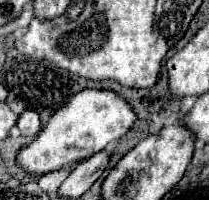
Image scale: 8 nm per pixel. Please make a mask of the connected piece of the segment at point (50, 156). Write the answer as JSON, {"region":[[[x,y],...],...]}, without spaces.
{"region":[[[82,90],[74,94],[66,106],[50,116],[48,126],[44,126],[28,146],[22,146],[18,150],[16,164],[30,176],[42,176],[54,170],[62,170],[64,166],[86,160],[118,142],[130,130],[134,120],[136,114],[132,112],[130,104],[126,104],[114,92]]]}

